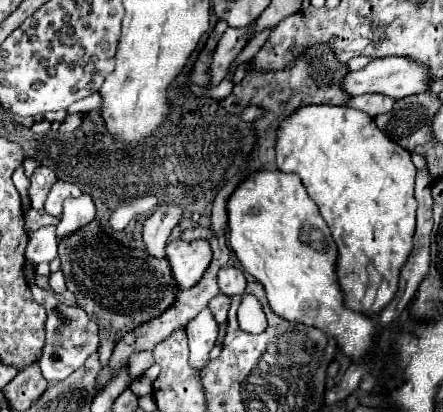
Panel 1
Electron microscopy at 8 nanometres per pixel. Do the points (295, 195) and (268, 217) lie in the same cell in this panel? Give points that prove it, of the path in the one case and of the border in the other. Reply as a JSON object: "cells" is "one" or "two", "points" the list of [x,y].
{"cells":"one","points":[[284,209]]}

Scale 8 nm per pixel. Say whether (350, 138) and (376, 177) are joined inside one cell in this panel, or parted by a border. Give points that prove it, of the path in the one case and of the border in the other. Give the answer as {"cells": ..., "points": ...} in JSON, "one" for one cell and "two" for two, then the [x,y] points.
{"cells":"one","points":[[359,160]]}

